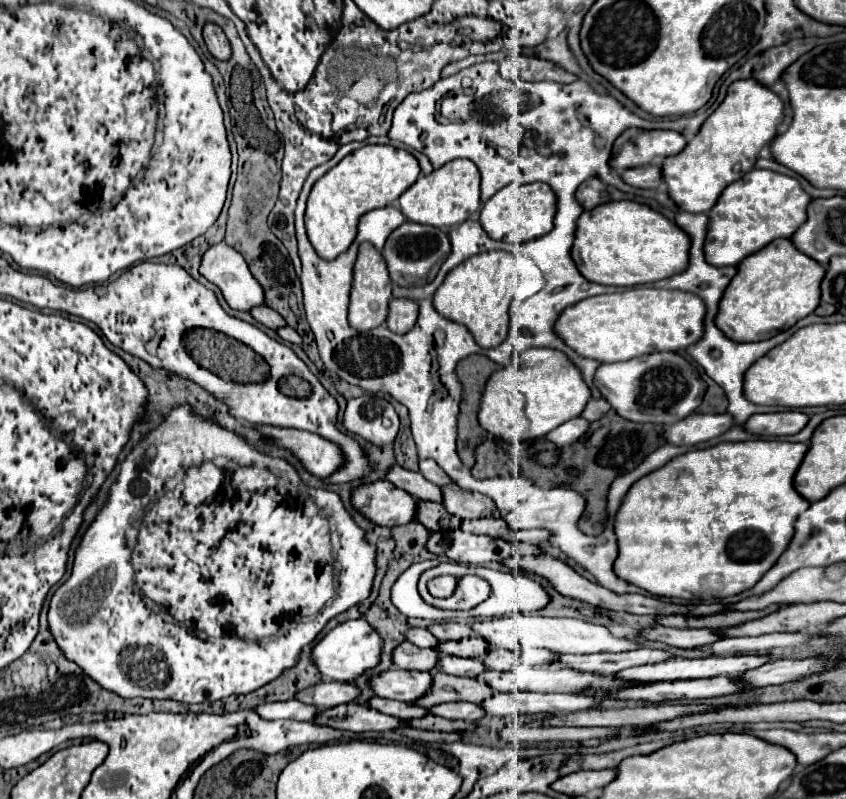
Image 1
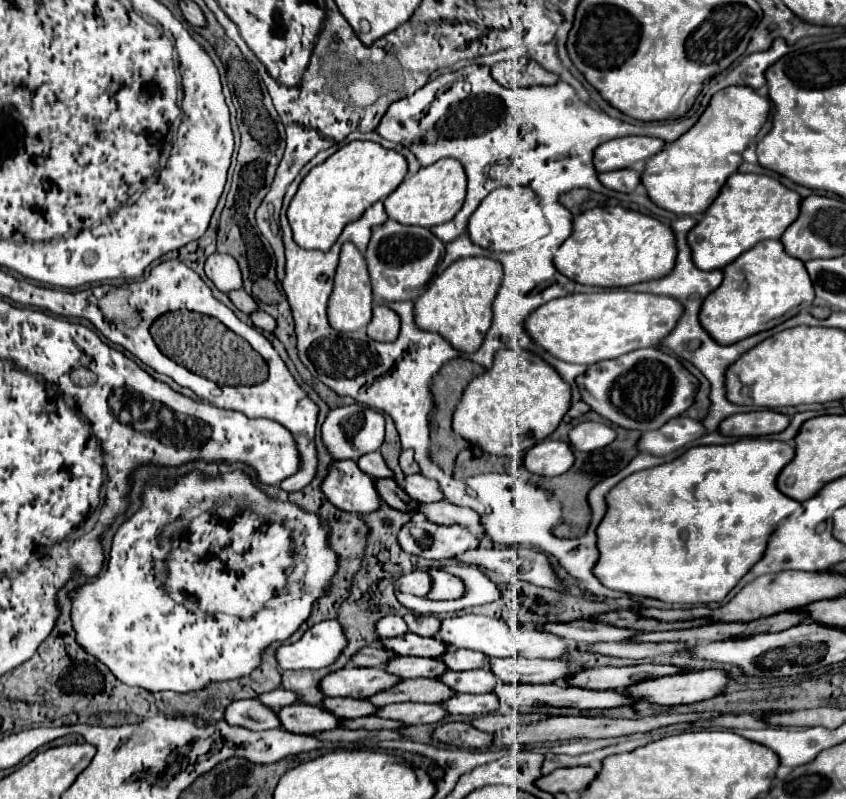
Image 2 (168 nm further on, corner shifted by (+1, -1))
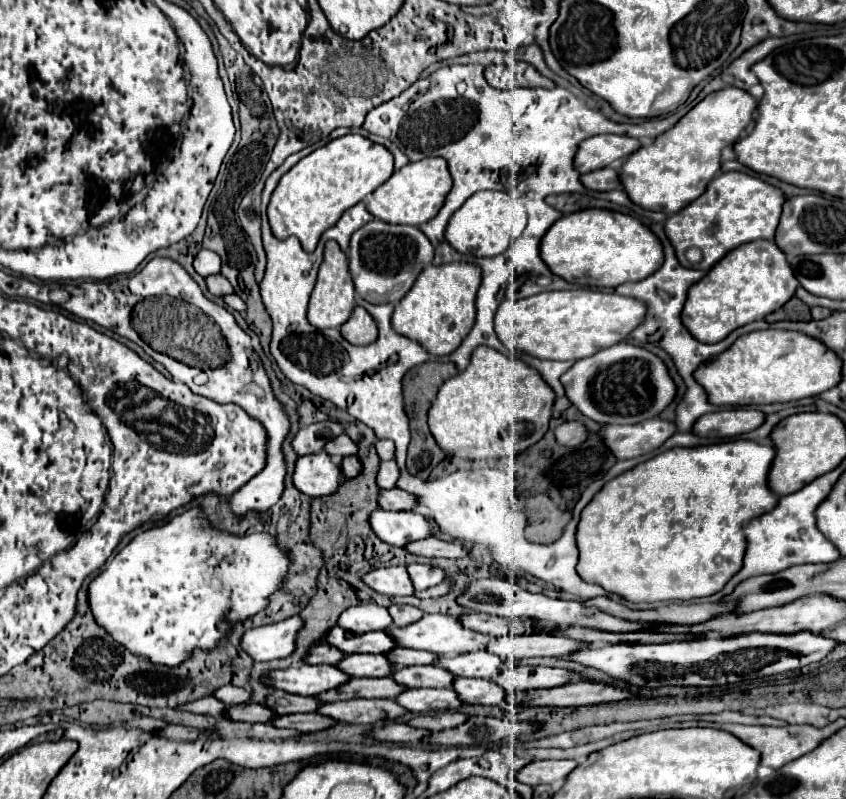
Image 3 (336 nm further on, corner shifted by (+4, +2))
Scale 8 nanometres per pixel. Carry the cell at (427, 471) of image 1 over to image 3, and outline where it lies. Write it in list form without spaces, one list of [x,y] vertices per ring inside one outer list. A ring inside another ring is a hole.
[[[377,440],[375,448],[381,460],[395,460],[395,444],[391,440]]]

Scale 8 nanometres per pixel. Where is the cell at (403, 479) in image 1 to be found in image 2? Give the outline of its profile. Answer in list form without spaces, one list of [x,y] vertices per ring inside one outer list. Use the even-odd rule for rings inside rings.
[[[376,451],[376,453],[368,453],[364,457],[358,457],[356,459],[356,465],[360,465],[360,469],[364,473],[368,473],[370,477],[394,477],[394,473],[386,467],[382,455]]]

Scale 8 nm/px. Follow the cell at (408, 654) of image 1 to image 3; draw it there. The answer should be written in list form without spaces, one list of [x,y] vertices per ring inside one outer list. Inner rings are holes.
[[[321,644],[321,646],[315,646],[311,652],[309,652],[309,656],[305,658],[305,662],[307,664],[313,664],[313,662],[317,662],[317,664],[339,664],[341,660],[345,658],[345,654],[339,650],[339,648],[335,648],[335,646],[329,646],[329,644]]]

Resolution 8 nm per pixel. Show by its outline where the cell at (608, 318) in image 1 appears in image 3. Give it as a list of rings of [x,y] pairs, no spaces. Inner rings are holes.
[[[561,290],[561,292],[541,292],[523,300],[505,300],[495,314],[495,332],[511,348],[523,350],[537,358],[547,360],[581,360],[597,354],[601,348],[609,348],[623,342],[647,314],[647,304],[635,298],[599,292],[599,290]]]

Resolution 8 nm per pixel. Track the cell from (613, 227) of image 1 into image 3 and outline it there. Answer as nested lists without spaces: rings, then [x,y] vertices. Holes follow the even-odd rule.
[[[587,208],[573,214],[567,214],[555,222],[553,228],[545,234],[541,240],[541,258],[549,266],[549,270],[567,282],[575,284],[589,284],[589,286],[603,286],[613,288],[625,282],[637,282],[641,278],[647,278],[649,274],[657,272],[663,262],[663,246],[659,238],[637,218],[613,212],[613,210],[601,210],[601,208]]]

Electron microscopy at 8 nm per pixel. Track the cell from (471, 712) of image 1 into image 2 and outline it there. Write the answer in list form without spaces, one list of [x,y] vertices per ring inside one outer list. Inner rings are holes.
[[[396,703],[378,707],[374,715],[382,719],[394,719],[404,725],[420,725],[440,721],[442,717],[446,717],[446,711],[440,705],[428,705],[428,703]]]

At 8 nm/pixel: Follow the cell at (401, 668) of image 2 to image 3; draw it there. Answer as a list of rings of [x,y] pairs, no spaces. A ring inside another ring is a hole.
[[[349,654],[345,656],[345,662],[339,662],[337,666],[341,666],[347,674],[369,678],[391,676],[395,672],[393,662],[385,654]]]

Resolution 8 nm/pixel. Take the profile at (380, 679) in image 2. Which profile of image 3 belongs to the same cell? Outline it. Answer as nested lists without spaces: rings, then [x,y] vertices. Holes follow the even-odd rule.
[[[303,664],[301,668],[273,670],[263,678],[277,690],[285,690],[301,696],[315,696],[333,688],[339,688],[351,680],[349,674],[337,666],[311,666]]]

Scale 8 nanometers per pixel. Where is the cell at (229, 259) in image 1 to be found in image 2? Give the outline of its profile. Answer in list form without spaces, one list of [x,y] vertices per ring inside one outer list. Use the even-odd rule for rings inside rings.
[[[212,253],[206,259],[204,265],[206,277],[218,287],[222,293],[228,293],[232,289],[242,289],[242,275],[236,265],[236,259],[222,253]]]

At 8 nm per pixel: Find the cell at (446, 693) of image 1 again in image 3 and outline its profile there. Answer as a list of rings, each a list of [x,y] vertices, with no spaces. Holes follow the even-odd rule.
[[[353,678],[349,686],[339,686],[337,690],[329,690],[317,695],[322,703],[349,700],[352,698],[395,698],[407,688],[393,678]]]

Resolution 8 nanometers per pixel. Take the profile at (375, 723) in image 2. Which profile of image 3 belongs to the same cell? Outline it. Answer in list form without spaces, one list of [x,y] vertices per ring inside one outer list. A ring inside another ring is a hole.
[[[287,714],[287,716],[279,716],[275,718],[271,724],[279,726],[279,728],[295,728],[299,732],[319,732],[319,730],[327,730],[339,722],[335,722],[335,718],[329,716],[321,716],[321,714]]]

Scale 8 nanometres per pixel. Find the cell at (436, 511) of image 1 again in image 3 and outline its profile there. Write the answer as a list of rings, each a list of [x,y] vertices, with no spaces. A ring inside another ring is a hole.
[[[345,458],[341,466],[343,466],[345,478],[357,478],[361,472],[361,460],[359,458]]]

